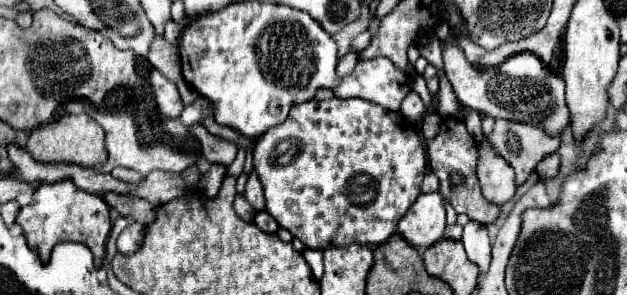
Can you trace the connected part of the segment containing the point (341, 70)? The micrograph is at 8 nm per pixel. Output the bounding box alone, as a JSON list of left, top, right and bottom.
[338,51,358,77]

